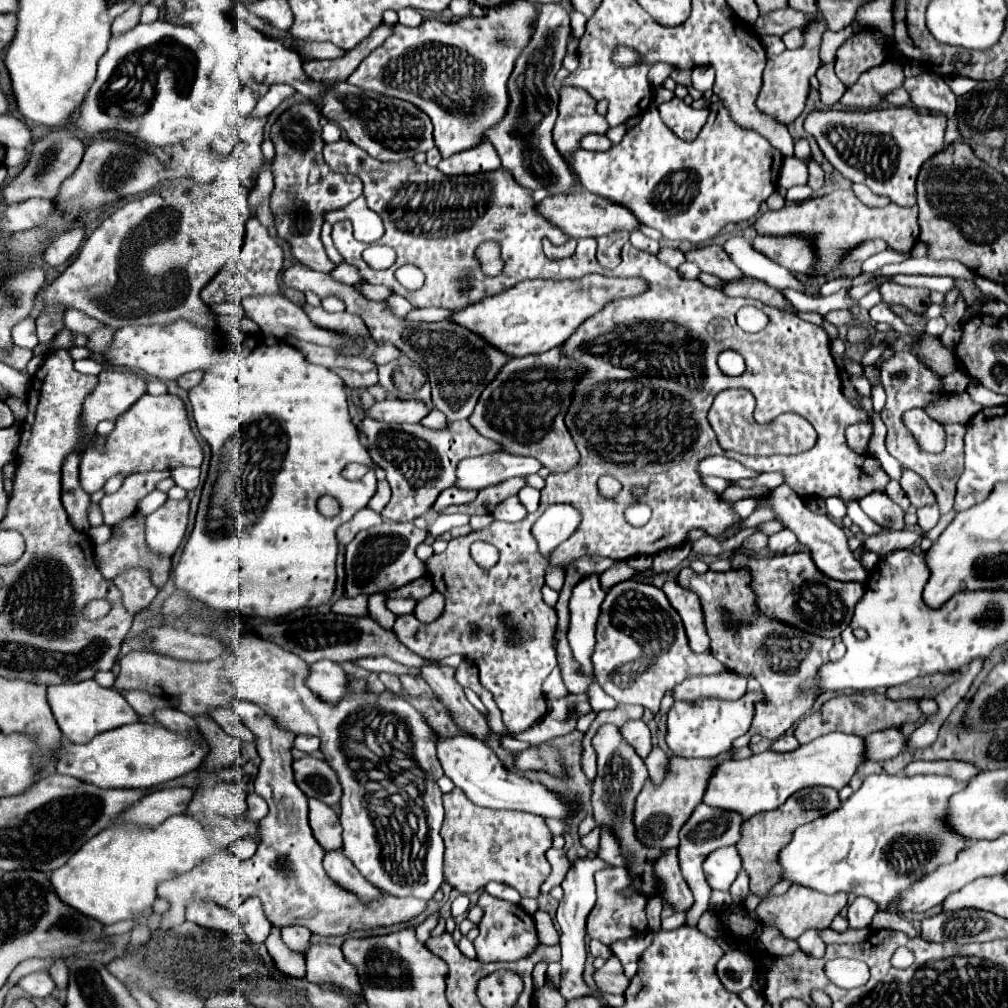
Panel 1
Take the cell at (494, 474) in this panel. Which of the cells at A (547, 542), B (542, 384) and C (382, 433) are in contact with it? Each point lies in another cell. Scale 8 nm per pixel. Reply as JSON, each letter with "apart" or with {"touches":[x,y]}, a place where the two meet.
{"A":"apart","B":{"touches":[522,455]},"C":{"touches":[468,457]}}

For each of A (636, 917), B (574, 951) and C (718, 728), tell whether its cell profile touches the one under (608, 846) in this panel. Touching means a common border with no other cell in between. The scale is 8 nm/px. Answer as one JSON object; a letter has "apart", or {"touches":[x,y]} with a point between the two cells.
{"A":{"touches":[618,866]},"B":{"touches":[603,860]},"C":"apart"}

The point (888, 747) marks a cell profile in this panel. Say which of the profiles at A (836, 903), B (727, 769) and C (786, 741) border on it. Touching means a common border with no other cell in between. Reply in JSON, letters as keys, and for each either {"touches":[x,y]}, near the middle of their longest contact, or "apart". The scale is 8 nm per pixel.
{"A":"apart","B":{"touches":[864,748]},"C":"apart"}

